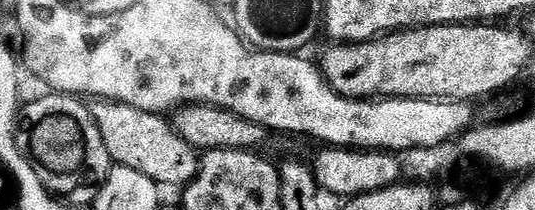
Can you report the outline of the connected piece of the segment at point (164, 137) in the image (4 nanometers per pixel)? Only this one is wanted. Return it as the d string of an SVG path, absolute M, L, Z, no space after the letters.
M94 100L91 105L93 118L107 143L111 159L123 167L143 171L147 179L162 187L178 185L184 187L192 181L199 170L199 153L190 146L160 113L139 111L116 101Z

